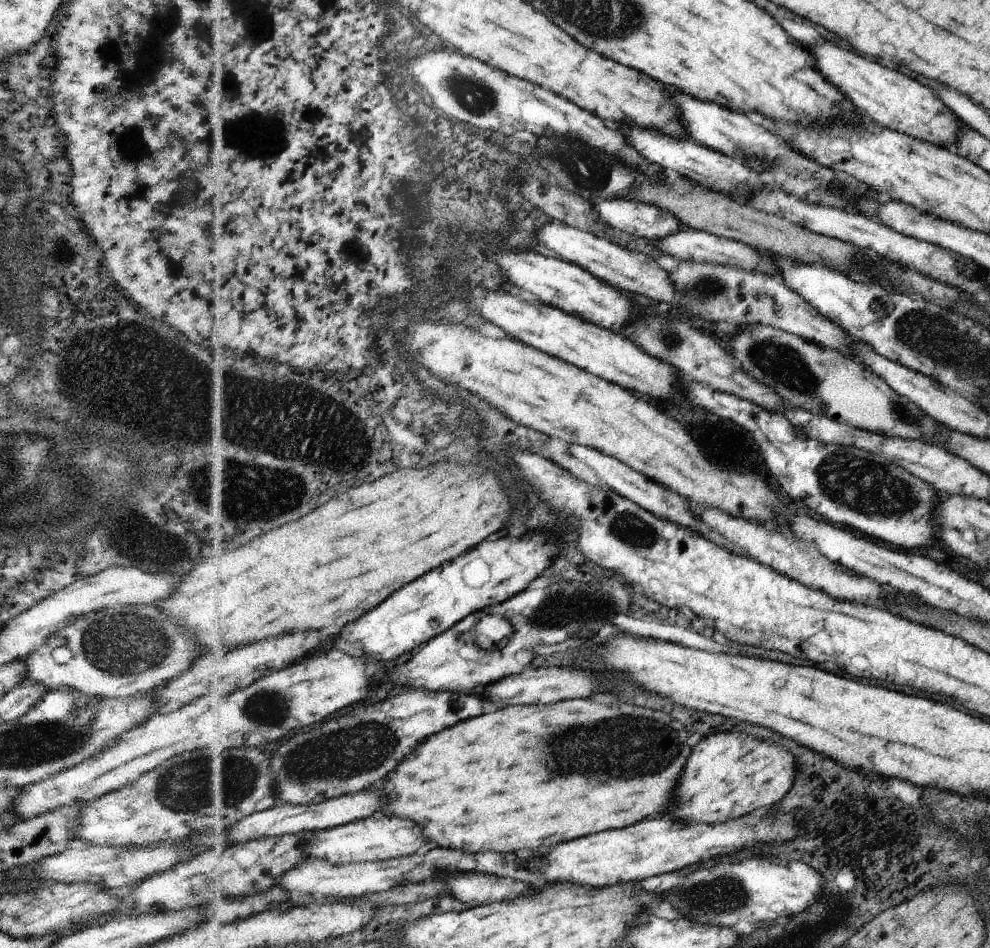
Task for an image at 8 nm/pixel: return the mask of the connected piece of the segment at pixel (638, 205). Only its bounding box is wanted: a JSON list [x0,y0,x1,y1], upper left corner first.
[596,199,683,241]

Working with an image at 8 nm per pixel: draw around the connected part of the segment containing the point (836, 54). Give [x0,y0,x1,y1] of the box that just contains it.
[810,40,960,148]

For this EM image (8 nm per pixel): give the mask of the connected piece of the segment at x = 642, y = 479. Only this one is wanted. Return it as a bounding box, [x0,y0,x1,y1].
[569,444,698,528]

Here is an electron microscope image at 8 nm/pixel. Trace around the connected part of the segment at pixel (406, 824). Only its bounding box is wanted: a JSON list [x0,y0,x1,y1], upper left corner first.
[310,814,429,865]

